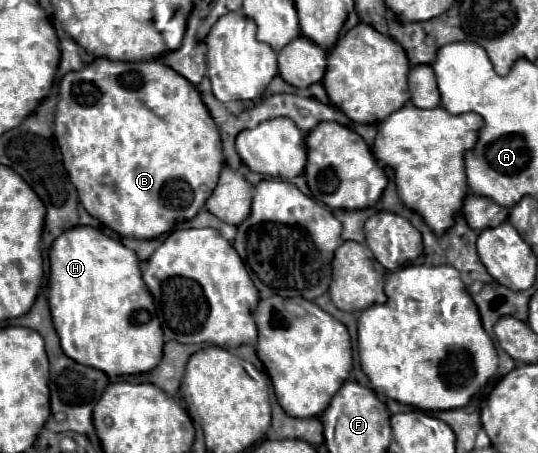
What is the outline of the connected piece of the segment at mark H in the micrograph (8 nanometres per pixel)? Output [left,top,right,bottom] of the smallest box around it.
[48,226,164,378]

